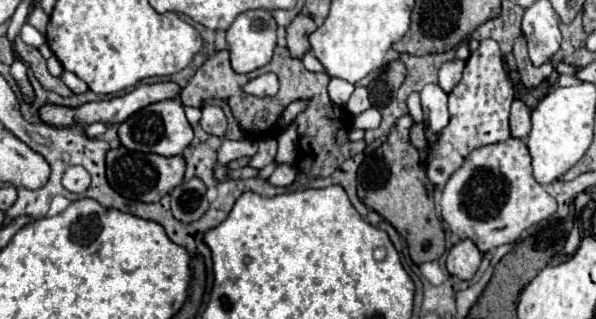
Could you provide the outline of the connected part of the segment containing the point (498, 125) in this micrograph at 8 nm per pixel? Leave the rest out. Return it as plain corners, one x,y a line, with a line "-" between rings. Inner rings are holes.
484,39
480,41
480,47
468,57
460,83
450,91
450,123
440,131
434,143
428,143
426,149
428,155
424,159
424,167
428,181
434,187
442,189
450,179
450,175
470,155
470,151
482,145
506,141
510,137
508,115
512,101
514,101
514,87
512,79
502,67
500,47
494,39

